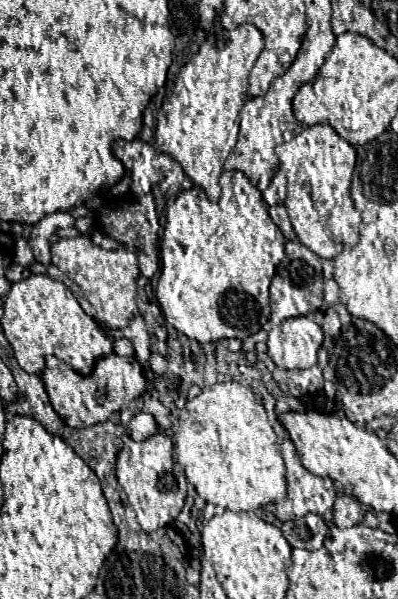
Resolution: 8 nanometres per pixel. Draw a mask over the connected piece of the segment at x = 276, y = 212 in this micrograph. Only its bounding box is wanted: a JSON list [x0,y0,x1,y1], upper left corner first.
[268,205,296,239]

